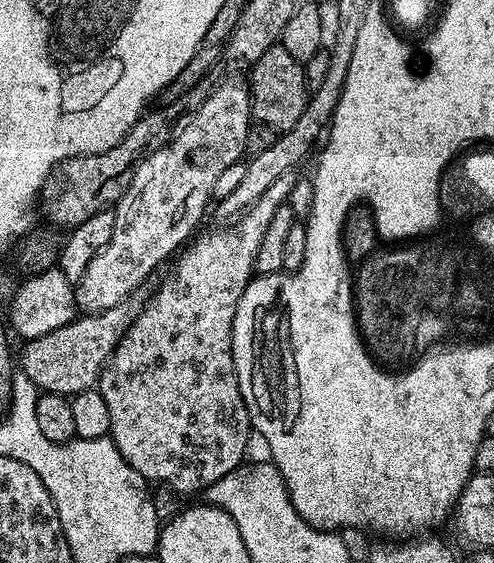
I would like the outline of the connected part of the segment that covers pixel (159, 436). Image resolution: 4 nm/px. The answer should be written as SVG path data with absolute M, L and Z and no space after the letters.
M295 171L282 174L282 178L277 178L266 194L258 198L255 206L235 222L216 226L220 228L212 228L209 232L201 231L175 257L177 260L172 273L161 282L160 289L152 297L147 297L143 310L132 321L128 333L118 342L108 365L102 370L98 391L102 398L106 398L106 410L110 410L110 437L122 458L131 468L138 470L144 480L160 480L156 482L170 486L176 494L200 494L223 475L245 463L248 432L253 431L253 426L234 366L234 314L238 310L238 302L242 302L246 286L254 279L256 255L258 246L262 246L262 237L270 227L278 206L287 204L297 179Z

